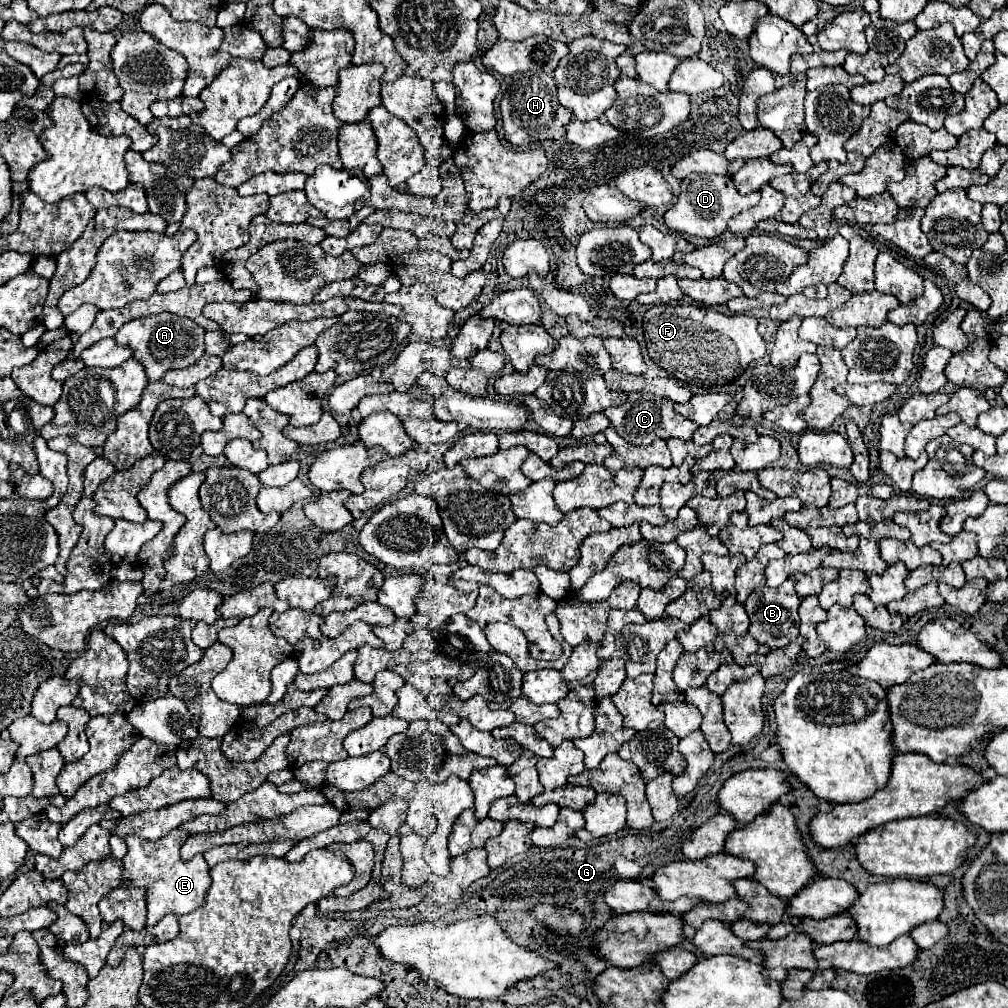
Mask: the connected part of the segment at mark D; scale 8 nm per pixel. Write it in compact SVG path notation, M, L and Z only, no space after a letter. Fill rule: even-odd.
M693 173L681 181L679 201L665 213L665 225L677 233L713 239L713 237L719 237L725 233L727 223L735 215L739 215L743 209L751 209L757 203L759 203L759 193L751 193L745 197L739 195L731 177L725 179L725 175Z

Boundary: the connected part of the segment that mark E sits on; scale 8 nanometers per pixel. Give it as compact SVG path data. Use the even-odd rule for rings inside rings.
M181 829L169 831L159 841L143 841L137 835L127 835L125 843L129 847L123 857L123 885L125 887L141 887L145 889L147 901L147 927L153 927L165 915L187 915L205 903L205 895L211 887L209 865L203 855L195 855L191 861L183 861L179 857L179 849L185 843L189 833Z

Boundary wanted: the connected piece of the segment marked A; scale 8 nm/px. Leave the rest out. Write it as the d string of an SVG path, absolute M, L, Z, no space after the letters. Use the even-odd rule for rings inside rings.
M159 313L159 315L149 315L149 317L141 317L125 323L117 331L115 339L117 339L117 345L129 347L133 351L133 359L137 359L145 367L149 381L159 381L167 371L185 369L197 363L205 355L203 335L205 335L205 329L193 323L189 317Z

